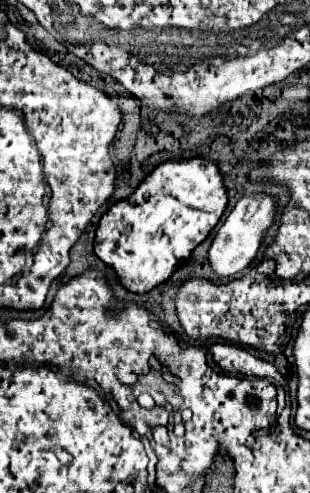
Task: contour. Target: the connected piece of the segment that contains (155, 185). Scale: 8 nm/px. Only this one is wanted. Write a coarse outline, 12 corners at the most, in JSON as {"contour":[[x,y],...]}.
{"contour":[[167,161],[99,221],[131,293],[187,263],[227,207],[215,163]]}

